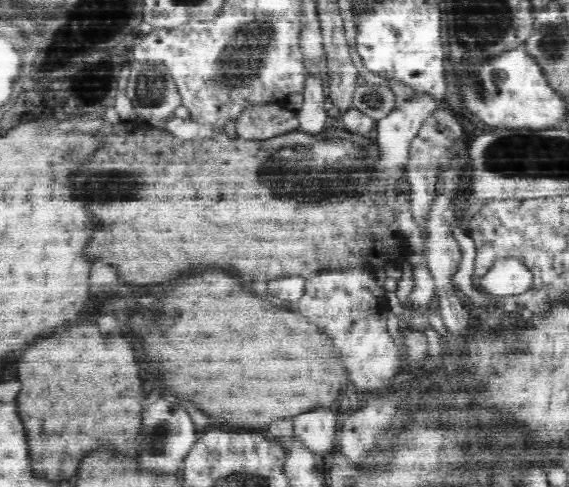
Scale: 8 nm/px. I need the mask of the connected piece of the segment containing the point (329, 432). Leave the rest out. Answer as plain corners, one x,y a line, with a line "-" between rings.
318,409
294,417
291,441
297,441
310,453
321,458
322,463
339,450
340,425
330,409

